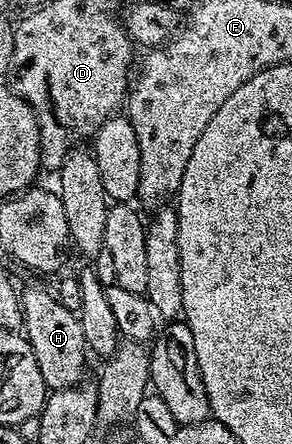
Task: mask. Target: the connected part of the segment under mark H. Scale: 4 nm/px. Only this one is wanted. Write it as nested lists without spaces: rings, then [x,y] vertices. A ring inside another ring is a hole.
[[[31,285],[21,293],[23,302],[23,329],[27,342],[33,347],[37,367],[41,367],[41,379],[48,390],[73,387],[84,380],[83,368],[87,365],[89,350],[81,323],[74,308],[66,309],[53,294],[39,285]]]

